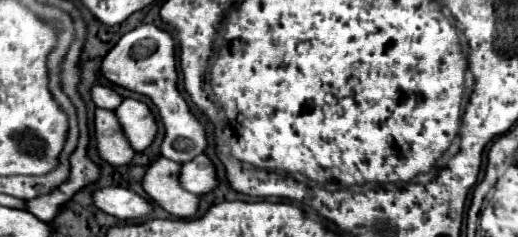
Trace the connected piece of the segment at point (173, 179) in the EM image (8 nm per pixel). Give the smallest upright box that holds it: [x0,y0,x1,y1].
[142,158,198,218]

